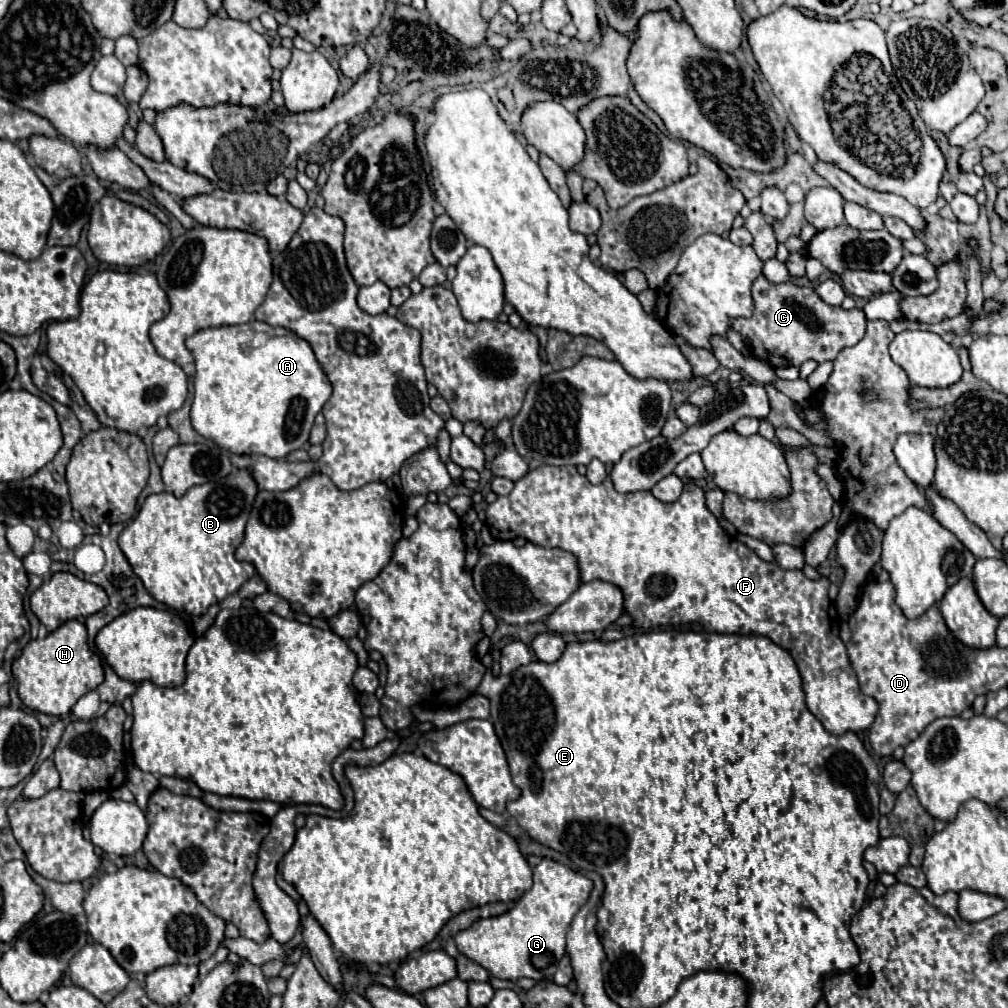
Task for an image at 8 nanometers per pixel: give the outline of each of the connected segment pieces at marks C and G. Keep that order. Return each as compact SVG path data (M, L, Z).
M764 275L752 283L752 317L734 319L732 329L748 339L750 355L770 363L772 367L794 365L800 367L804 361L834 361L838 351L856 345L866 333L866 315L862 309L842 309L826 305L812 287L800 287L792 281L774 285Z
M542 859L534 867L532 889L528 889L510 911L498 917L478 919L468 929L460 931L456 935L458 951L498 979L552 979L560 959L566 953L566 933L570 929L570 921L588 901L590 891L592 881L586 875L560 861Z

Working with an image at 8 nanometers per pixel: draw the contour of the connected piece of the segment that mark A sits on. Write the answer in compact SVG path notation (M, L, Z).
M250 321L244 325L202 329L186 339L186 347L192 351L196 363L192 425L202 437L236 455L266 455L272 459L282 459L308 441L314 417L330 399L332 385L306 339L284 327Z

